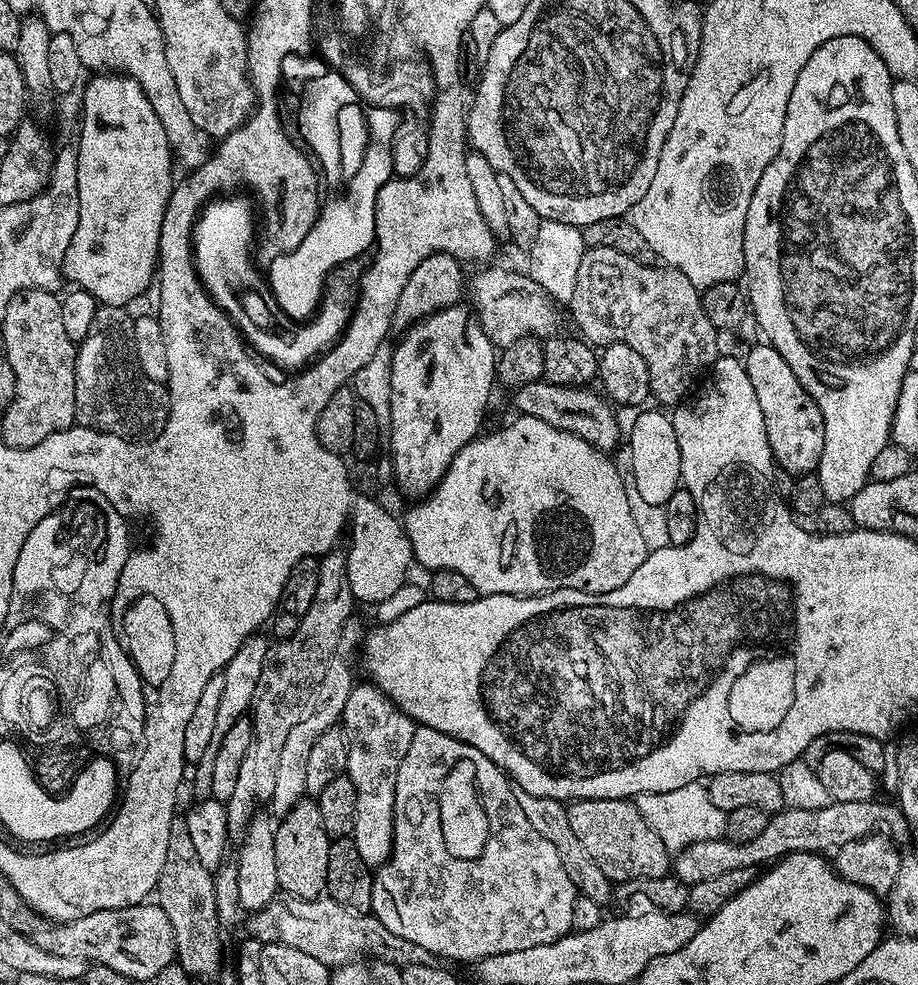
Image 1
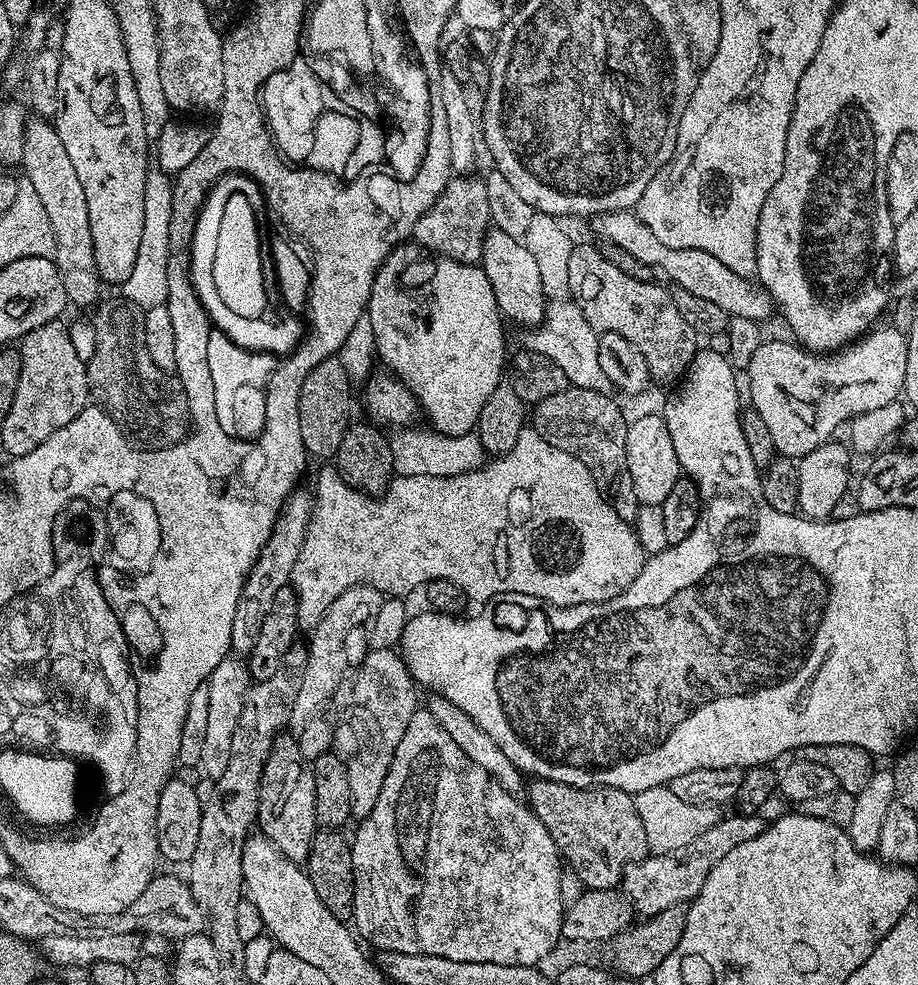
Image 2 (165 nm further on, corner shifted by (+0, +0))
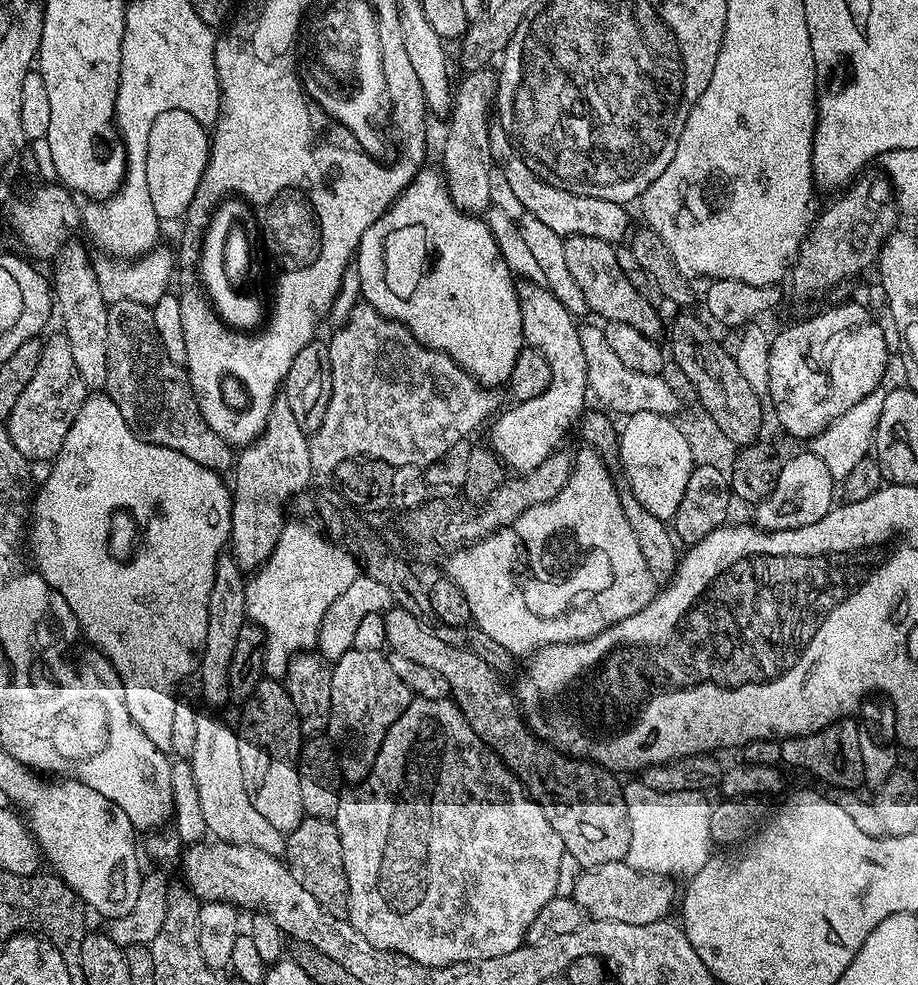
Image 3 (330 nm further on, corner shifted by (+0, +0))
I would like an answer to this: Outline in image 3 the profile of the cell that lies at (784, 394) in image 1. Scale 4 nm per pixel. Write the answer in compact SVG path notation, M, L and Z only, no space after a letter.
M836 304L793 328L784 328L771 337L769 350L769 388L767 399L772 399L776 420L792 436L804 442L822 434L850 406L858 406L866 394L881 387L884 371L888 368L888 340L884 332L872 321L872 316L860 304Z

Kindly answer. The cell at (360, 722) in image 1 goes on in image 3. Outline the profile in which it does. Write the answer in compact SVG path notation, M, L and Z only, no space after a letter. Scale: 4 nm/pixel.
M347 652L331 670L332 709L326 732L336 745L341 777L356 786L367 780L390 726L404 713L414 694L394 674L388 656L378 652Z

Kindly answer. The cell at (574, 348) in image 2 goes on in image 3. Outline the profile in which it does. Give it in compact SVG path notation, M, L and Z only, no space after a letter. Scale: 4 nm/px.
M599 323L583 325L580 328L582 351L586 353L586 370L588 371L588 387L593 397L601 400L603 407L609 413L620 418L627 418L645 412L672 418L681 411L682 405L678 392L663 380L662 376L654 374L638 374L638 370L630 370L622 366L614 350L606 343L606 334Z

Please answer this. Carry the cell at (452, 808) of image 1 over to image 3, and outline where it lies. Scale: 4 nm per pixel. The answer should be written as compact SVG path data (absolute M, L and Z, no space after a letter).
M413 698L404 713L396 719L394 726L390 726L367 780L355 790L348 791L341 795L334 817L338 838L342 842L342 858L348 879L346 919L352 923L354 930L358 930L358 934L362 934L362 938L366 938L366 942L378 946L378 950L397 952L398 955L410 958L427 968L441 968L451 964L465 964L471 960L505 956L522 947L530 922L538 918L538 910L542 910L546 902L557 896L555 886L558 883L558 866L561 865L561 857L565 852L562 838L558 838L558 830L550 826L550 818L546 818L538 801L528 795L528 790L520 783L520 779L486 747L482 738L474 734L474 730L470 730L460 707L451 699Z

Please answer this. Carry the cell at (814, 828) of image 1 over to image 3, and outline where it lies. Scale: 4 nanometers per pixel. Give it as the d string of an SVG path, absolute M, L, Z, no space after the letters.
M624 860L603 864L600 868L581 871L574 886L572 899L581 912L594 920L610 922L634 922L634 926L646 926L646 922L658 922L669 915L672 903L677 903L678 888L667 876L639 872Z

